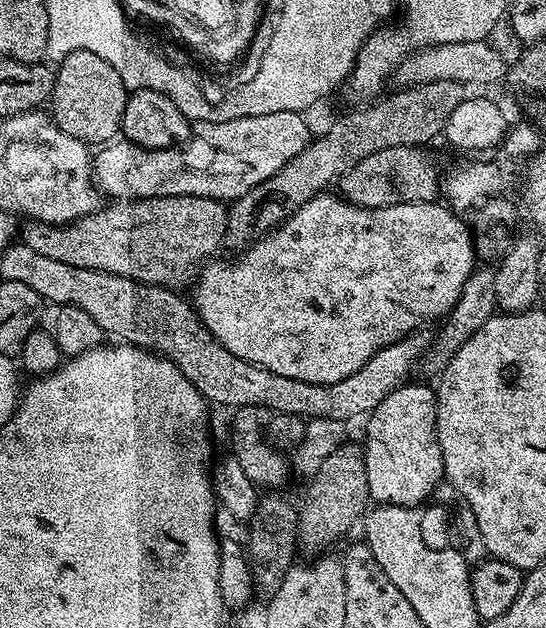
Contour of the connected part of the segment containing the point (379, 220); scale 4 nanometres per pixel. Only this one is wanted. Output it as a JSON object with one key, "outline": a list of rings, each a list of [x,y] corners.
{"outline":[[[322,193],[311,197],[268,235],[263,235],[252,245],[246,246],[241,253],[245,255],[239,256],[237,263],[210,261],[204,264],[192,288],[194,291],[193,295],[191,294],[191,306],[200,317],[201,324],[221,342],[223,349],[235,353],[235,357],[259,365],[271,373],[279,373],[279,377],[295,377],[295,381],[319,385],[343,381],[343,377],[351,377],[351,373],[363,369],[363,365],[367,365],[367,361],[371,361],[371,357],[375,357],[379,349],[398,343],[414,331],[422,330],[426,326],[424,323],[429,323],[432,319],[440,320],[448,316],[459,301],[463,289],[467,286],[467,277],[471,277],[478,262],[477,252],[474,250],[474,235],[470,224],[466,220],[464,223],[461,220],[464,218],[458,212],[445,205],[440,207],[439,204],[440,202],[434,201],[371,208],[349,203],[337,193]]]}

